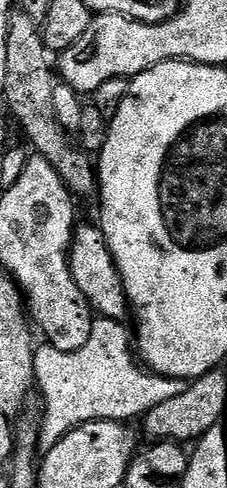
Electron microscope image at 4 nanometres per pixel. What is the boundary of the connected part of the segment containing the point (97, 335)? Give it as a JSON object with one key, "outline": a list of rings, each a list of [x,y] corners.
{"outline":[[[93,318],[90,329],[90,341],[82,345],[82,349],[63,351],[47,345],[36,347],[34,357],[34,373],[36,374],[36,387],[44,394],[44,419],[40,424],[41,452],[54,449],[66,433],[70,433],[75,427],[83,423],[93,423],[103,419],[117,421],[132,421],[132,418],[142,417],[150,409],[162,405],[162,401],[170,401],[170,397],[178,397],[186,386],[183,379],[167,379],[165,375],[157,375],[142,366],[137,352],[134,350],[134,335],[131,330],[124,328],[125,324],[119,319]]]}

